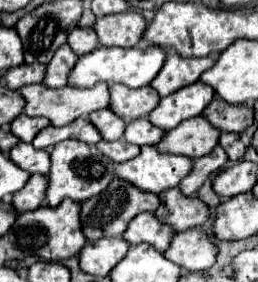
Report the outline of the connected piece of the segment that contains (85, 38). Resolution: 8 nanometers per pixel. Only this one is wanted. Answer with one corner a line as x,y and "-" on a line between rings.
73,28
67,34
67,44
71,46
71,50
77,56
87,54
87,52
91,52
91,50
95,50
99,46
97,36
93,36
93,28

